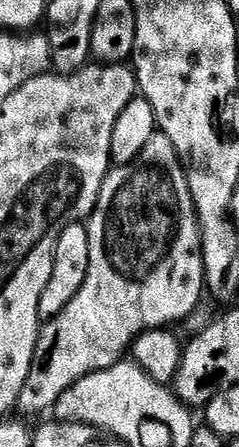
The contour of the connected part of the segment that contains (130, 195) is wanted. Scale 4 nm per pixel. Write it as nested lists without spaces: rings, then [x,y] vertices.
[[[157,133],[154,137],[150,137],[150,141],[146,141],[146,149],[142,149],[142,153],[138,153],[138,157],[134,161],[130,161],[121,167],[113,166],[109,170],[108,175],[104,178],[104,184],[100,190],[100,196],[96,202],[96,207],[92,210],[91,215],[86,220],[88,229],[88,236],[90,237],[90,270],[86,273],[86,281],[82,285],[82,289],[78,289],[78,297],[74,297],[74,301],[70,301],[70,305],[66,305],[66,309],[62,309],[62,313],[58,313],[58,317],[47,320],[40,328],[40,336],[36,342],[36,352],[34,353],[34,361],[30,365],[30,373],[26,377],[26,385],[22,385],[22,393],[20,394],[20,402],[18,404],[18,411],[24,415],[40,415],[43,411],[51,412],[55,408],[58,397],[62,397],[62,393],[66,393],[66,389],[70,389],[70,385],[74,385],[74,381],[78,381],[82,377],[86,377],[90,373],[98,373],[102,369],[110,369],[115,363],[121,362],[131,352],[132,343],[142,333],[153,331],[159,327],[167,328],[169,325],[176,325],[172,323],[180,323],[187,315],[192,315],[196,311],[196,306],[200,303],[200,298],[205,298],[206,288],[204,285],[204,258],[202,257],[202,237],[200,236],[200,218],[196,212],[194,205],[194,197],[190,193],[190,185],[188,184],[188,175],[184,171],[184,162],[178,157],[178,153],[174,149],[174,141],[170,141],[170,137],[166,137],[163,133]]]

